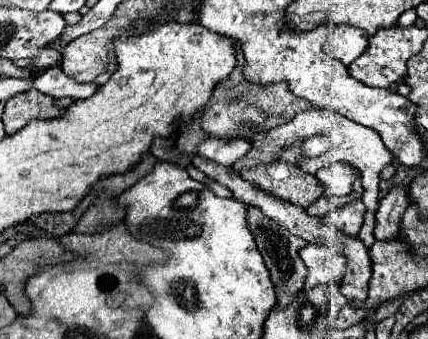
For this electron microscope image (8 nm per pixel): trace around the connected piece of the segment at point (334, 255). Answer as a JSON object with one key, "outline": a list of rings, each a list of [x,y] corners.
{"outline":[[[308,244],[300,250],[300,258],[306,264],[306,282],[304,292],[338,282],[346,270],[346,258],[338,246],[322,246],[322,244]]]}

